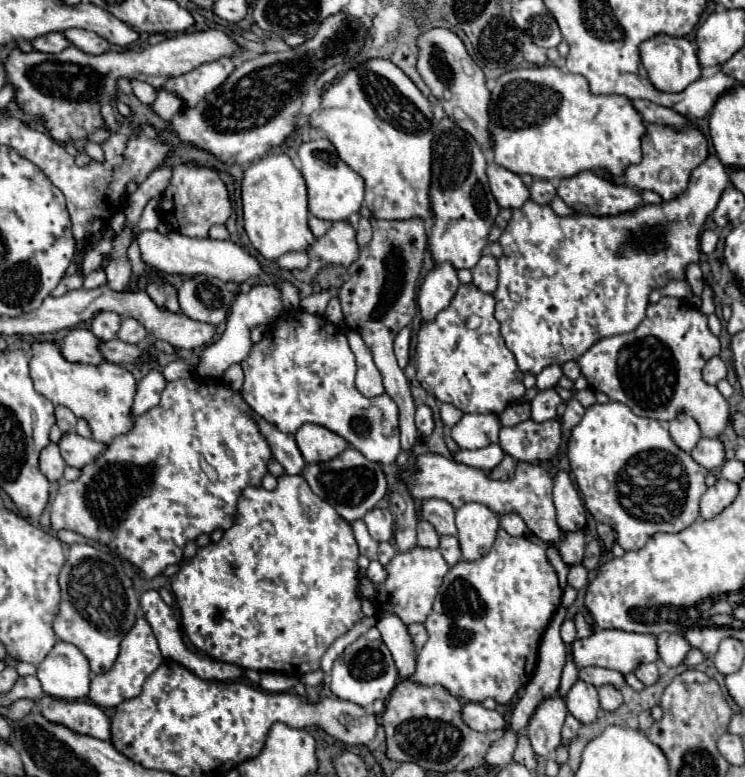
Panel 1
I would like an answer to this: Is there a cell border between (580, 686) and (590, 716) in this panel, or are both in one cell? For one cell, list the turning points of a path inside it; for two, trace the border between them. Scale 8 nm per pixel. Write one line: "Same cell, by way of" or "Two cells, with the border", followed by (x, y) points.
Same cell, by way of (586, 701)

